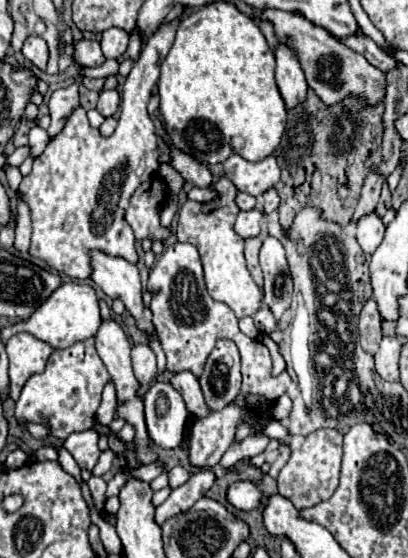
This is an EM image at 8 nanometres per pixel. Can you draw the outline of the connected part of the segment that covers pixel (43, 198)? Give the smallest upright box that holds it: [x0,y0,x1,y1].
[19,18,181,278]

